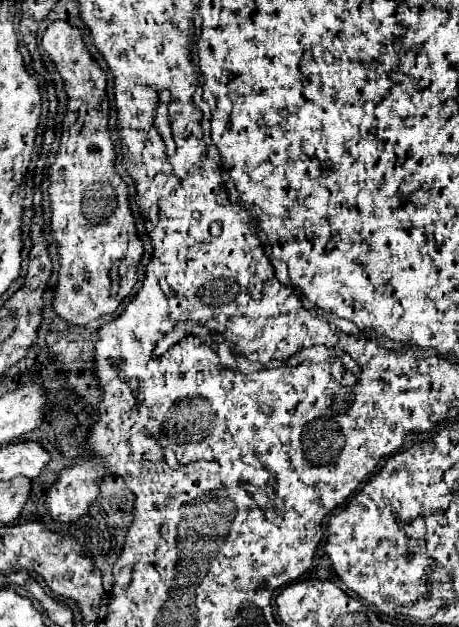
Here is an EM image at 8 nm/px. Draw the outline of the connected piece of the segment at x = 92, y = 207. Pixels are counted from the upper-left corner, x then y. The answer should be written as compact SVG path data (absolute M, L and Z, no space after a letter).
M53 22L45 36L43 48L55 62L59 74L65 80L65 92L69 96L69 112L65 116L63 140L59 146L59 156L49 170L49 194L53 210L53 240L57 242L57 252L61 260L59 284L55 290L55 312L71 324L85 326L103 314L111 314L117 306L131 294L137 284L137 266L143 258L143 242L135 228L135 216L129 206L127 182L115 170L115 142L109 138L109 98L107 98L107 72L93 60L83 42L83 32L71 22Z

